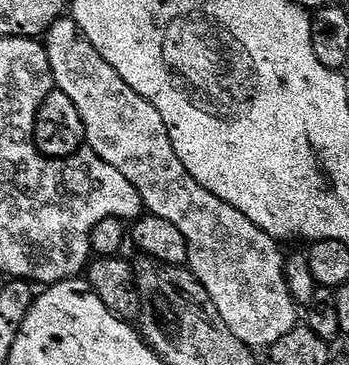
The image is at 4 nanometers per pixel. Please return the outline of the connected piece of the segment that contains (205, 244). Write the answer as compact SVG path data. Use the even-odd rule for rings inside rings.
M65 16L51 23L46 35L46 49L55 89L66 92L66 96L74 100L74 108L78 108L78 116L82 116L87 149L102 156L106 164L118 168L118 172L122 172L122 176L126 176L126 180L134 184L138 196L142 196L147 213L162 220L170 220L170 224L174 224L174 228L182 232L188 249L187 269L199 280L202 288L209 291L213 289L212 274L220 281L217 318L226 324L226 328L230 328L230 332L234 332L234 336L238 336L238 340L253 348L273 346L278 340L282 340L282 336L296 329L298 307L290 296L284 271L286 254L280 251L281 243L250 220L246 220L246 216L242 216L238 208L230 208L230 204L206 192L206 188L202 188L202 184L198 184L198 180L194 180L194 176L186 172L182 160L178 160L174 152L174 144L170 144L170 136L166 132L166 124L162 124L162 116L158 116L158 108L138 96L138 92L134 92L134 88L130 88L126 80L122 80L122 76L118 76L118 72L114 72L114 68L110 68L106 60L102 60L102 56L98 56L98 52L92 47L90 40L84 37L74 19Z

